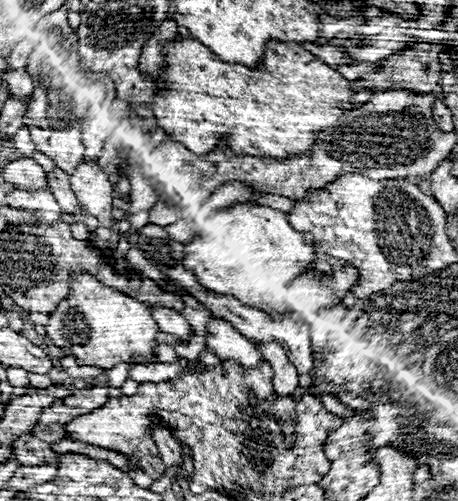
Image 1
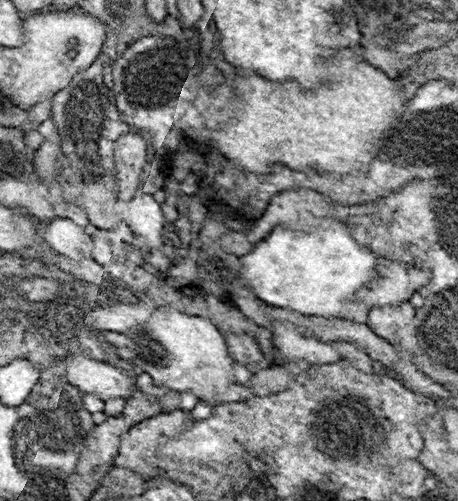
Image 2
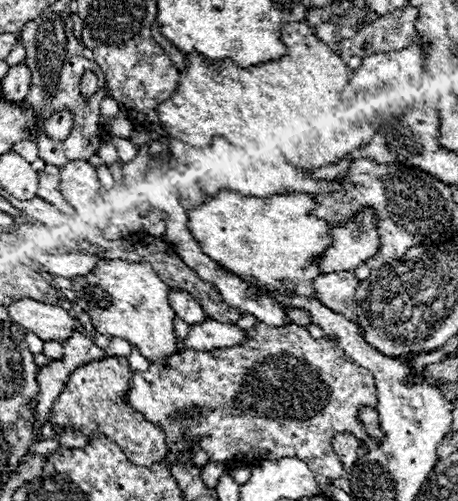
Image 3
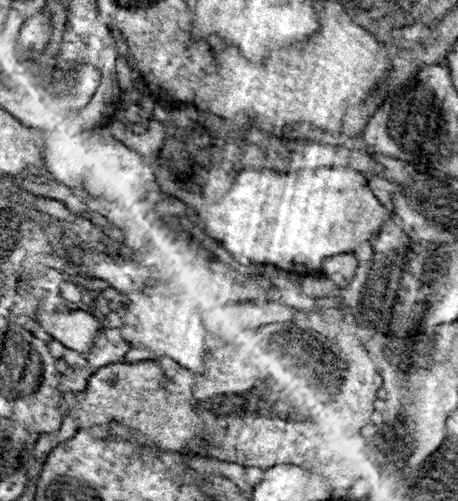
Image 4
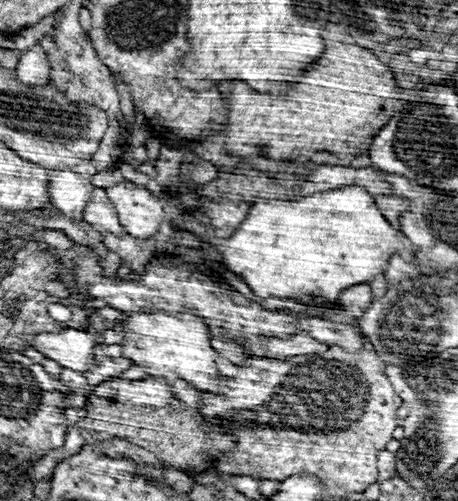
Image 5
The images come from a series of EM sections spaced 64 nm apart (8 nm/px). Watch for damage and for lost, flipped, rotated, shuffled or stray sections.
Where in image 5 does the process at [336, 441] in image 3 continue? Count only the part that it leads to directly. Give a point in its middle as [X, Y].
[387, 465]

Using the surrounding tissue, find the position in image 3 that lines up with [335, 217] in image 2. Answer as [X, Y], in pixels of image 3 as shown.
[282, 181]

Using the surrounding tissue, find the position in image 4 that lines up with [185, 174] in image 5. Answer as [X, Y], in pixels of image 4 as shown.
[180, 139]

